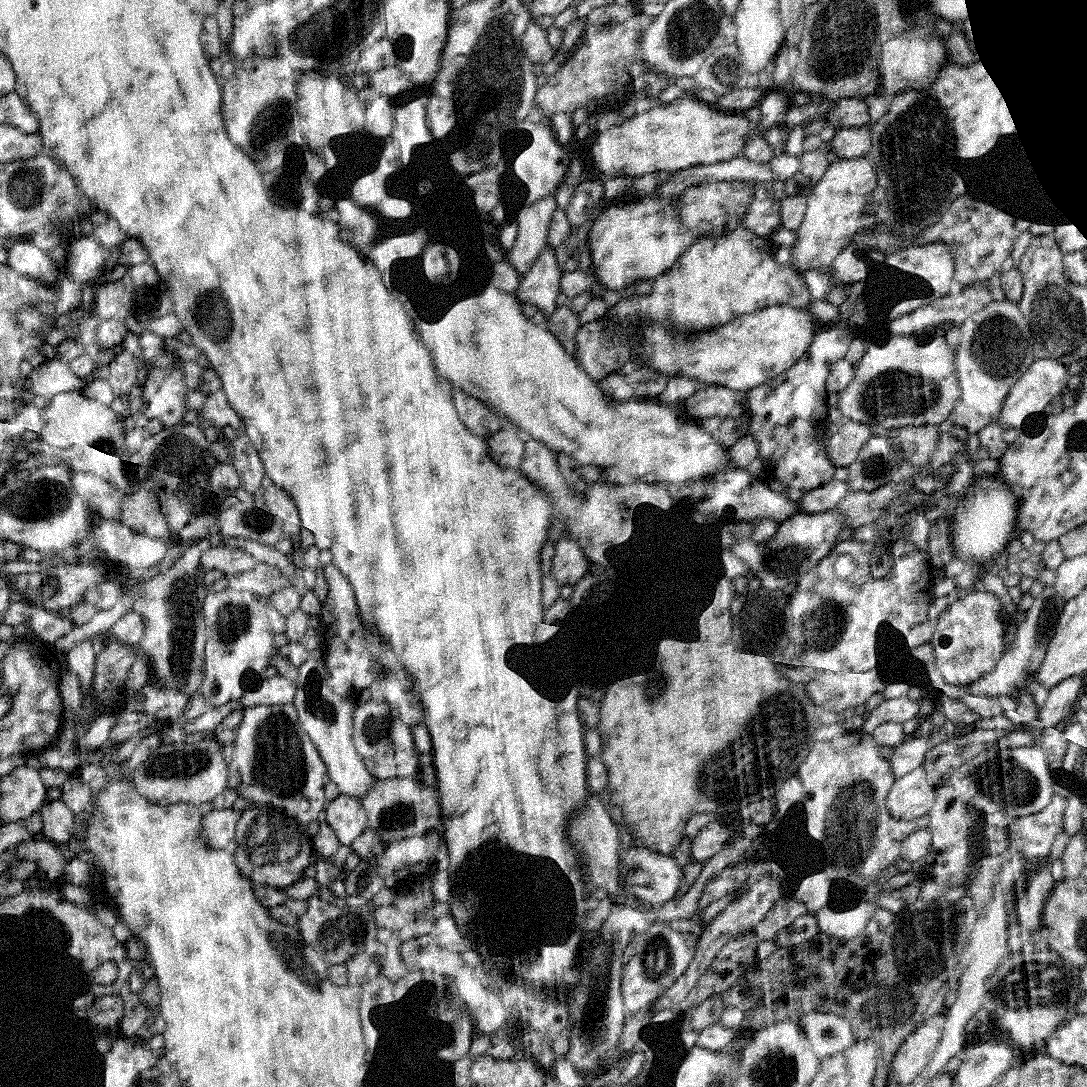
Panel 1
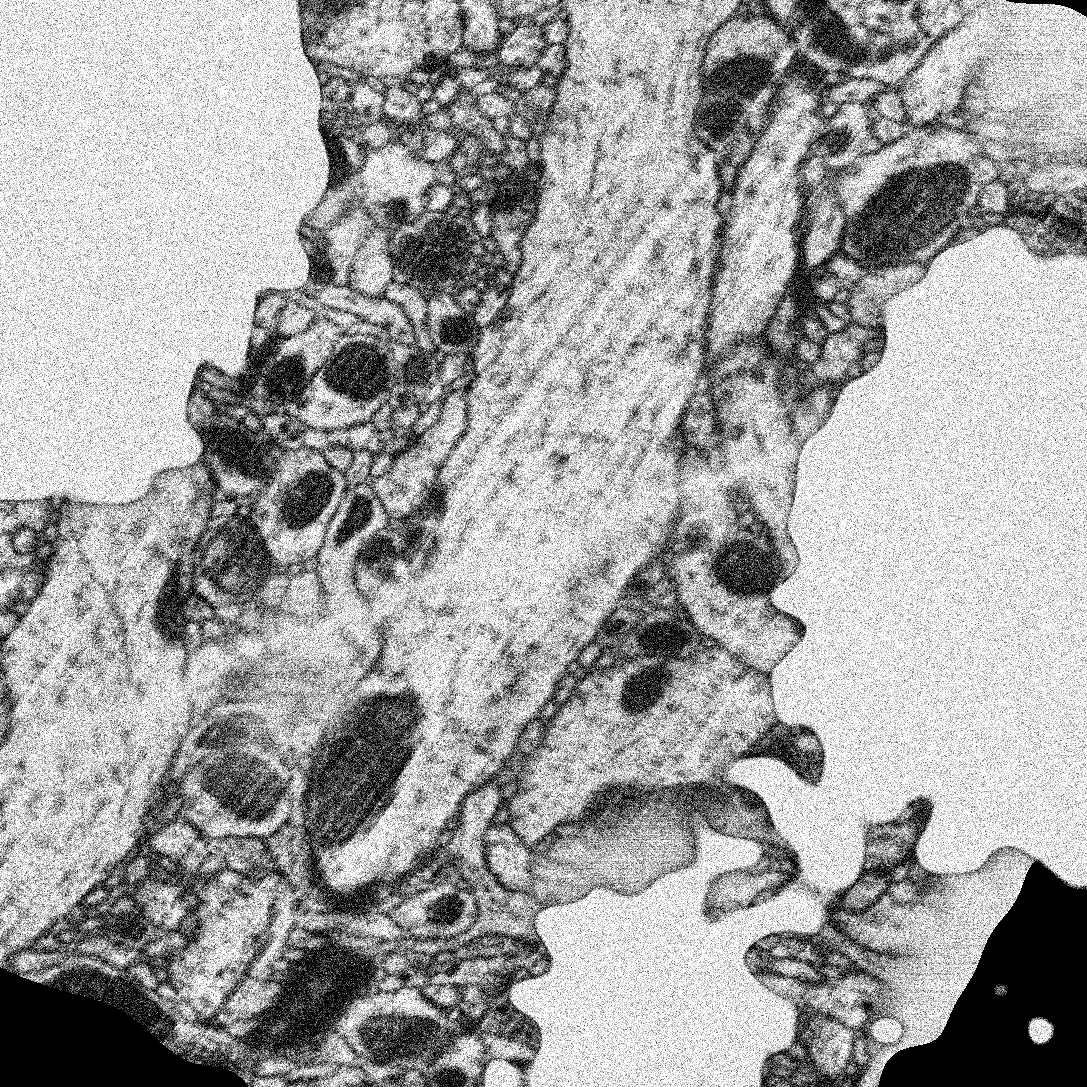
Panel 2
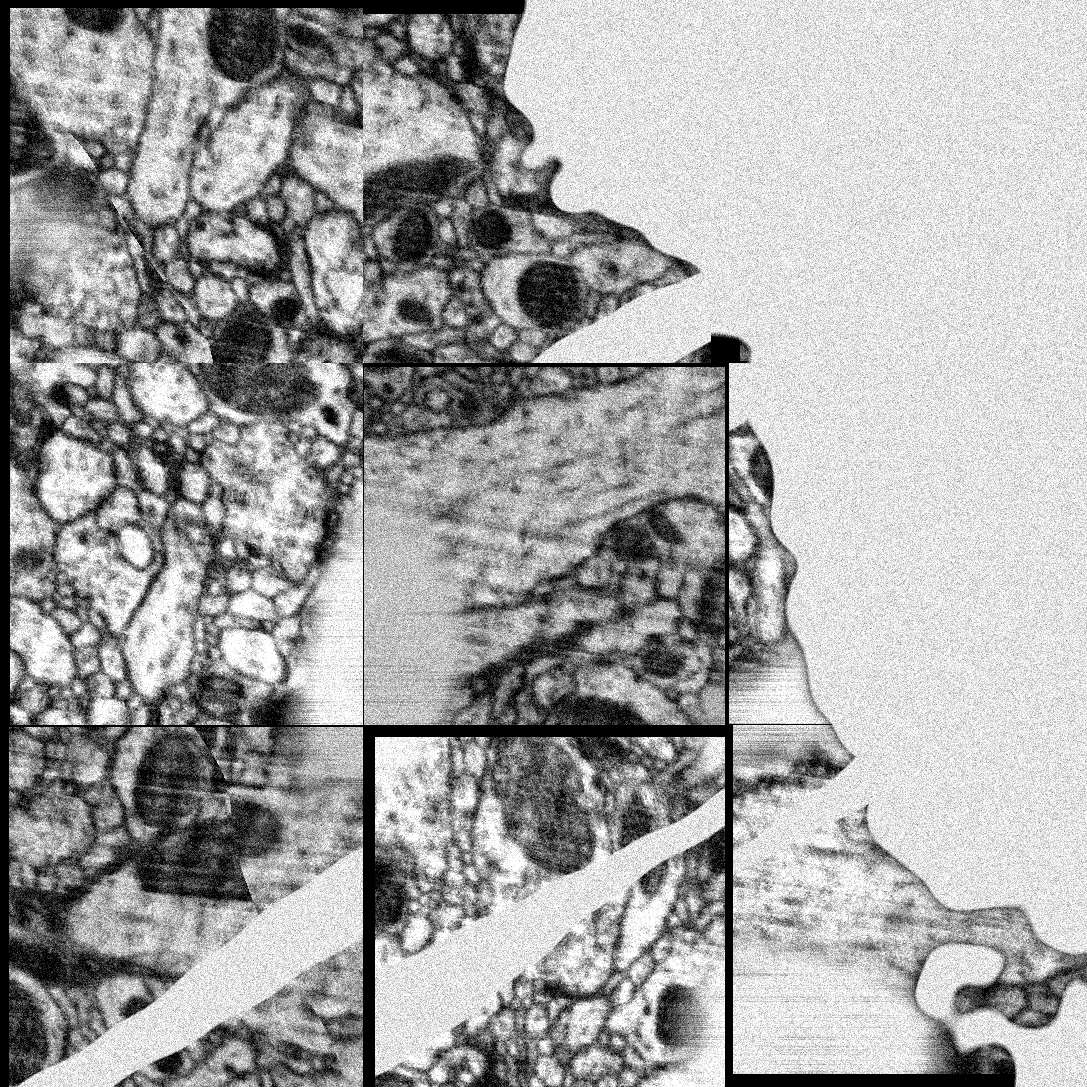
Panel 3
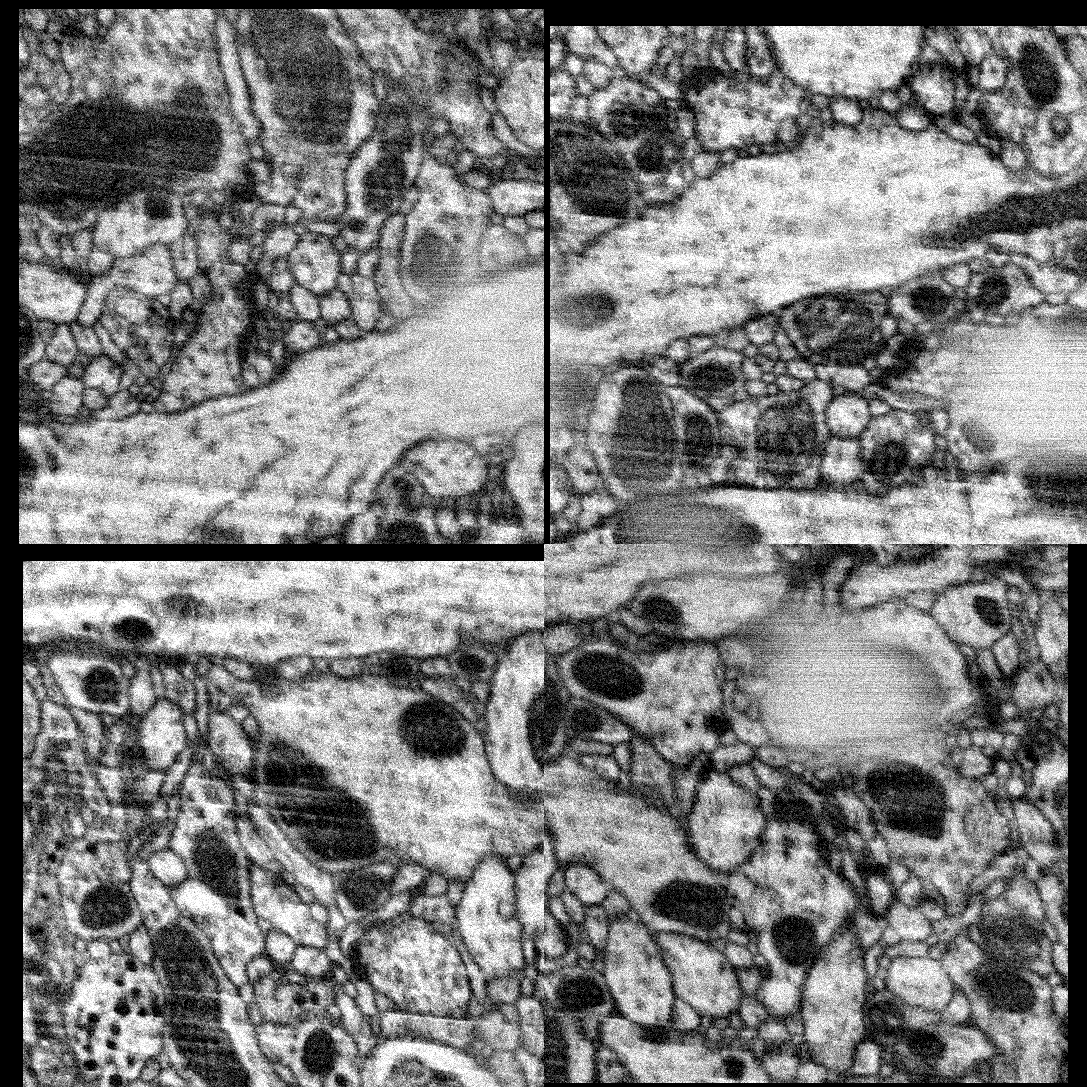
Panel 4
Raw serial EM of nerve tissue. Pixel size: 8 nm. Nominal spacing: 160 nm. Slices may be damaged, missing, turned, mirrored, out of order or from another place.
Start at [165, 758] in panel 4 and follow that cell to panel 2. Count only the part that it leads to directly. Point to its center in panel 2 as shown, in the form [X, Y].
[509, 858]

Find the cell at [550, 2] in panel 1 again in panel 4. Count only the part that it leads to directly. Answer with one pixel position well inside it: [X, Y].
[1038, 837]

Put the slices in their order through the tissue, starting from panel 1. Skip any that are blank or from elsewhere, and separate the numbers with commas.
1, 2, 3, 4

